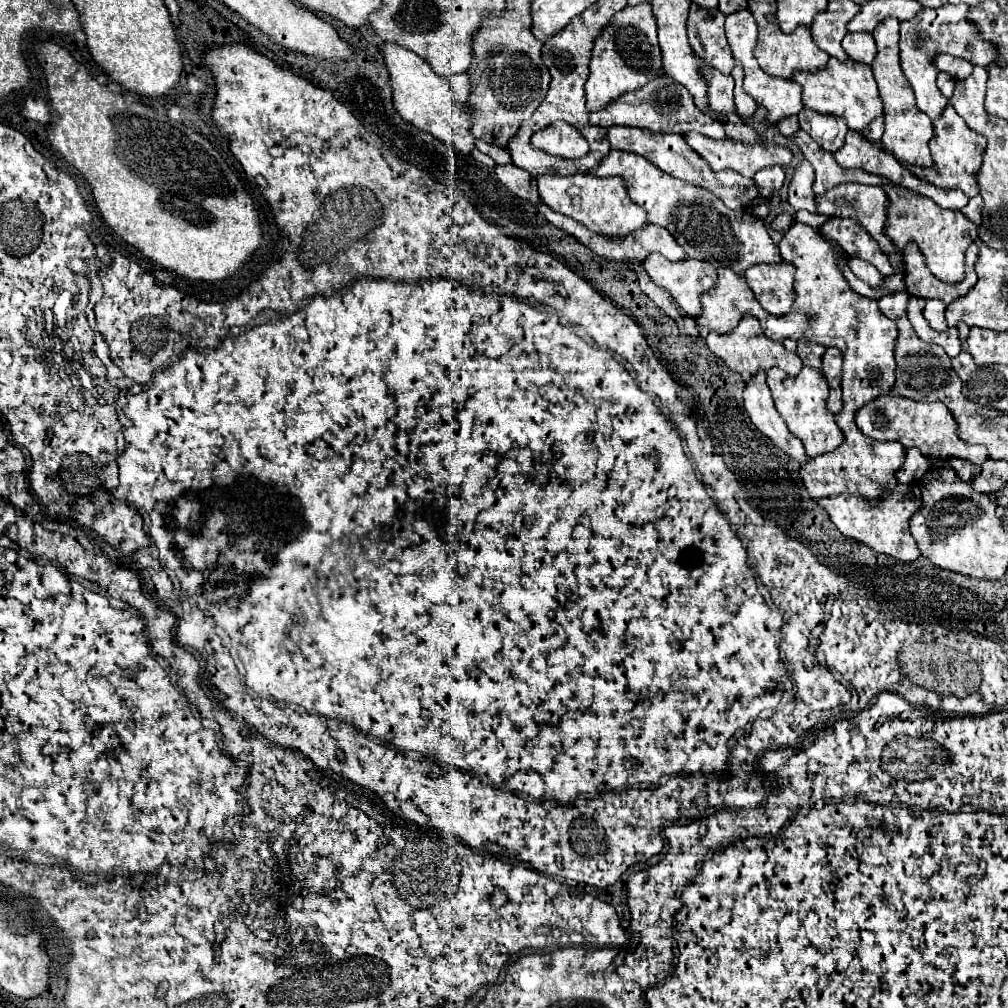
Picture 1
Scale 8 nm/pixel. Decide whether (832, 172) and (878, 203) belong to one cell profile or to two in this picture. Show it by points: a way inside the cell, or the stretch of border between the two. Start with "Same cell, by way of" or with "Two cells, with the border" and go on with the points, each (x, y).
Two cells, with the border (815, 195), (827, 193), (829, 190), (832, 190), (833, 188), (836, 188), (837, 186), (843, 184), (864, 184), (885, 187)

